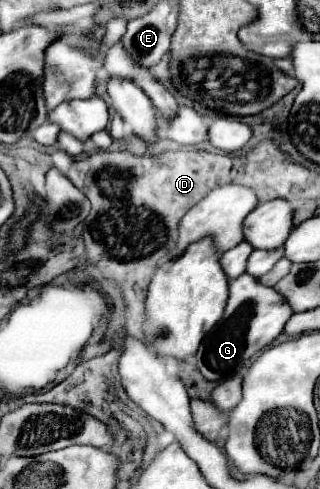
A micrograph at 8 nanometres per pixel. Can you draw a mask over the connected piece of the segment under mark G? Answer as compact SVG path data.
M244 273L230 281L230 299L224 309L218 325L206 335L200 355L198 367L202 375L210 381L224 381L234 377L248 361L252 361L264 347L268 347L282 331L288 319L292 317L292 309L282 293L274 287L262 285L256 277Z

